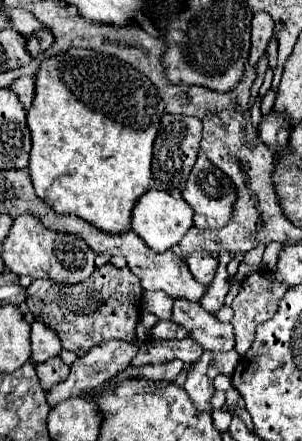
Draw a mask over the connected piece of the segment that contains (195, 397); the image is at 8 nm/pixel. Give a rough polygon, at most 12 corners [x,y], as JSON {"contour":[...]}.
{"contour":[[203,351],[189,369],[185,391],[193,405],[213,411],[213,379],[232,375],[235,351]]}

